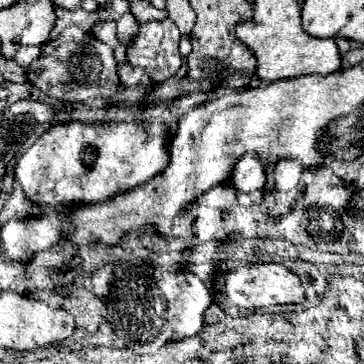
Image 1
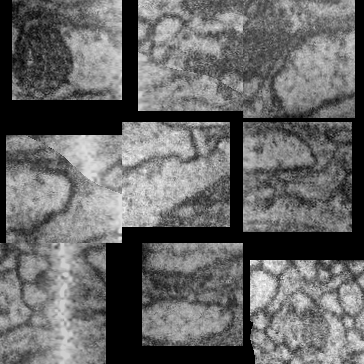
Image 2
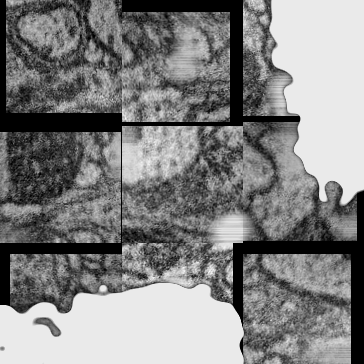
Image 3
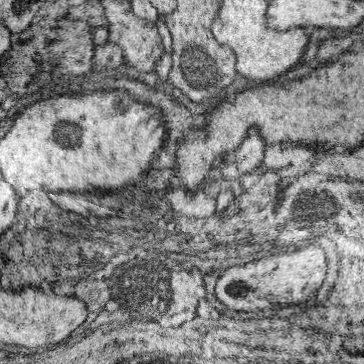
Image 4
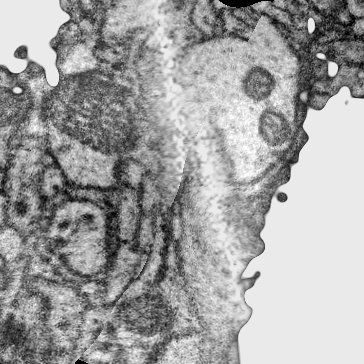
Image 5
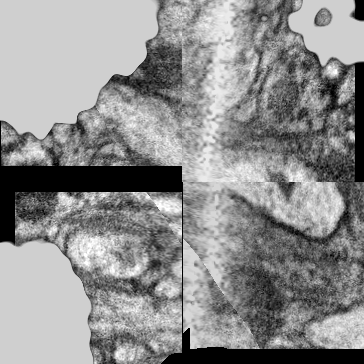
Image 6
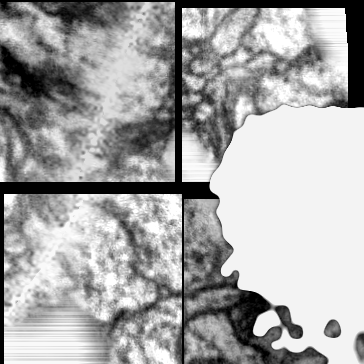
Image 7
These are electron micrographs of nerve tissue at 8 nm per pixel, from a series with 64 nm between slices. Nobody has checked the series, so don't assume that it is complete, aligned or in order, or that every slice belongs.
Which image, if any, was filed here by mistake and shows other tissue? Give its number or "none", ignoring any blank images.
7

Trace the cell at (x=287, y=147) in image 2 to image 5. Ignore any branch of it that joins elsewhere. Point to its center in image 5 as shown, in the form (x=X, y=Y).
(x=77, y=230)

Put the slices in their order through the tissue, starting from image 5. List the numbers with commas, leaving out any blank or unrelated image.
5, 3, 4, 6, 1, 2

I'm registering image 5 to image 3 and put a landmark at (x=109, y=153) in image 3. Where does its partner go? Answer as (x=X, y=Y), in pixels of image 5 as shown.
(x=104, y=41)

